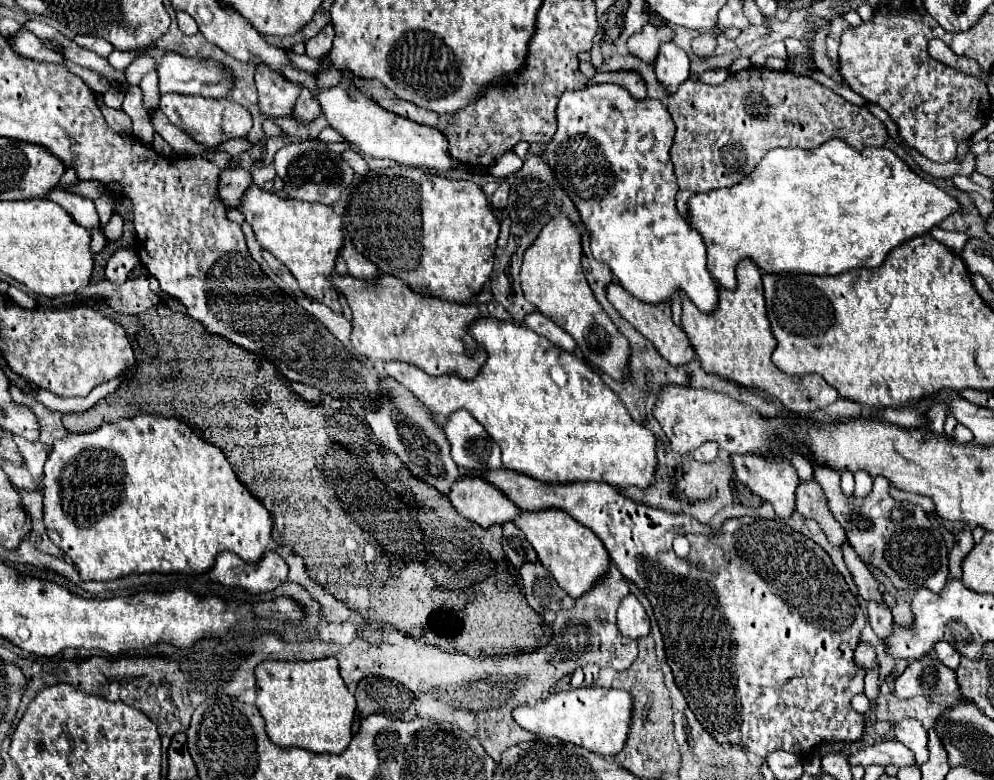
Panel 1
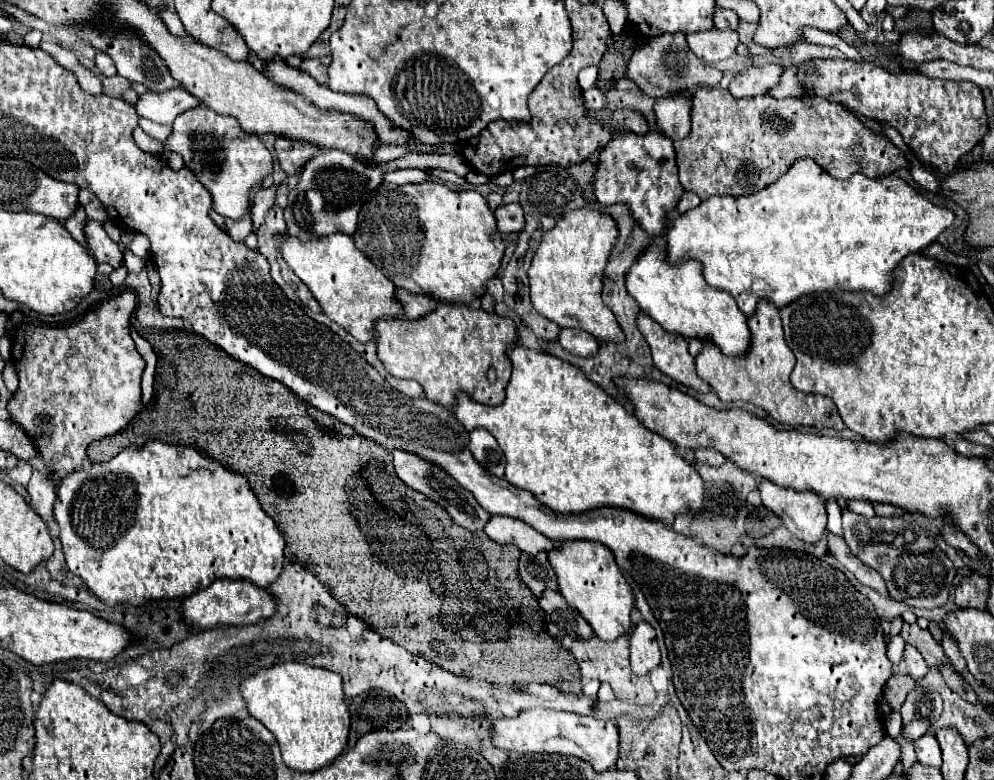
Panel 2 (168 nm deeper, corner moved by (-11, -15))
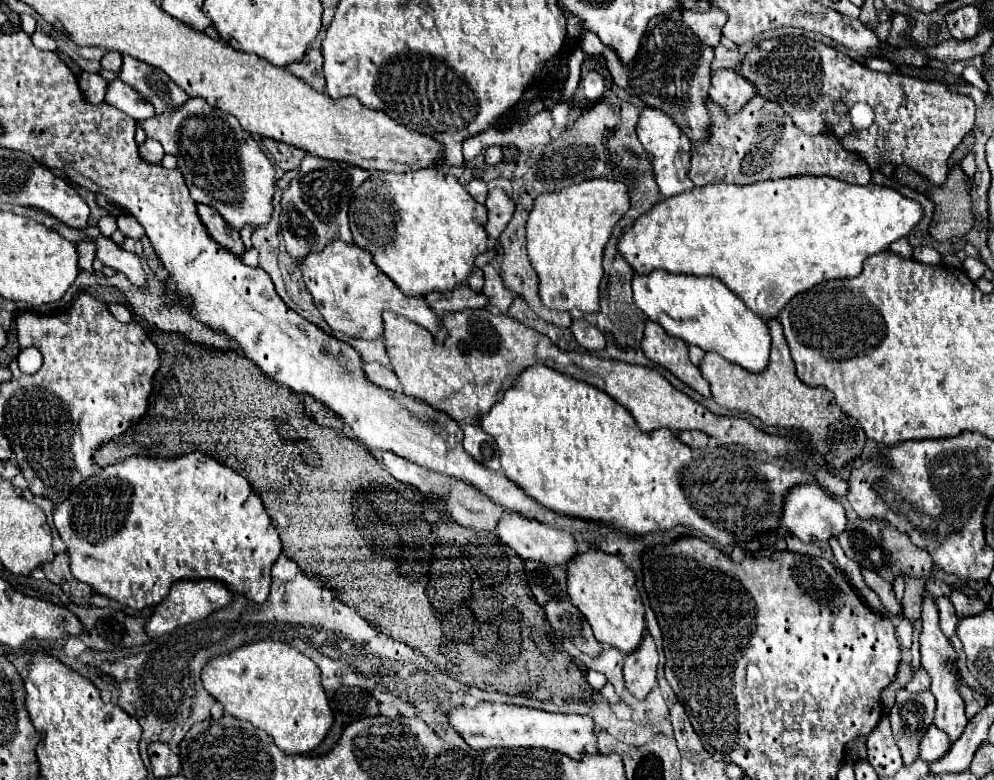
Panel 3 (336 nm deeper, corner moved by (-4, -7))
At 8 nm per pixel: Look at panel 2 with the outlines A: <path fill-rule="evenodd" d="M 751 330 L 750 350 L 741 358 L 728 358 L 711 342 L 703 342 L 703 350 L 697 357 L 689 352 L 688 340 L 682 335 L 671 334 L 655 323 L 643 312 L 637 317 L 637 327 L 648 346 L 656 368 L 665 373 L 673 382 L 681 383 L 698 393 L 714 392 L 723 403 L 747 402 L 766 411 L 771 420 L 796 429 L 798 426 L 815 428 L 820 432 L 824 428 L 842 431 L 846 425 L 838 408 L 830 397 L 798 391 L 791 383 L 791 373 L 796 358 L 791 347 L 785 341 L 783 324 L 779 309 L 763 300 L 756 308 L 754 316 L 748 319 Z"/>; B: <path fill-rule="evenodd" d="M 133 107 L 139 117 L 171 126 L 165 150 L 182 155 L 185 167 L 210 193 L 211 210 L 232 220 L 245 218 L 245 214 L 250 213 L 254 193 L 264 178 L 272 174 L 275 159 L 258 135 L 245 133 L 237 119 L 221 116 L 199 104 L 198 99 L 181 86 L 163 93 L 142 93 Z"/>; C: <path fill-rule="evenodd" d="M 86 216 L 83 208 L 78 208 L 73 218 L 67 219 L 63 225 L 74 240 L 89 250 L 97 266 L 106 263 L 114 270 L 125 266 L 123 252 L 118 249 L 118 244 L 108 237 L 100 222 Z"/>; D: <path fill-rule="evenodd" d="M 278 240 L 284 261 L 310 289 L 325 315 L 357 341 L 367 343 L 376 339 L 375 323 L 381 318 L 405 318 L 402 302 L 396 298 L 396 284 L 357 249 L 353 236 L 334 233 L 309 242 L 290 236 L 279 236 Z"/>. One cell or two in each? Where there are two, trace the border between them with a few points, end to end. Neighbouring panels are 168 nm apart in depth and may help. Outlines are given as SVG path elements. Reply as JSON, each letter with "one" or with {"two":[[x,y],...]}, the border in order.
{"A":{"two":[[695,357],[694,367],[696,374],[710,387],[711,391]]},"B":{"two":[[198,105],[184,110],[171,125]]},"C":{"two":[[88,217],[84,226],[87,247]]},"D":"one"}

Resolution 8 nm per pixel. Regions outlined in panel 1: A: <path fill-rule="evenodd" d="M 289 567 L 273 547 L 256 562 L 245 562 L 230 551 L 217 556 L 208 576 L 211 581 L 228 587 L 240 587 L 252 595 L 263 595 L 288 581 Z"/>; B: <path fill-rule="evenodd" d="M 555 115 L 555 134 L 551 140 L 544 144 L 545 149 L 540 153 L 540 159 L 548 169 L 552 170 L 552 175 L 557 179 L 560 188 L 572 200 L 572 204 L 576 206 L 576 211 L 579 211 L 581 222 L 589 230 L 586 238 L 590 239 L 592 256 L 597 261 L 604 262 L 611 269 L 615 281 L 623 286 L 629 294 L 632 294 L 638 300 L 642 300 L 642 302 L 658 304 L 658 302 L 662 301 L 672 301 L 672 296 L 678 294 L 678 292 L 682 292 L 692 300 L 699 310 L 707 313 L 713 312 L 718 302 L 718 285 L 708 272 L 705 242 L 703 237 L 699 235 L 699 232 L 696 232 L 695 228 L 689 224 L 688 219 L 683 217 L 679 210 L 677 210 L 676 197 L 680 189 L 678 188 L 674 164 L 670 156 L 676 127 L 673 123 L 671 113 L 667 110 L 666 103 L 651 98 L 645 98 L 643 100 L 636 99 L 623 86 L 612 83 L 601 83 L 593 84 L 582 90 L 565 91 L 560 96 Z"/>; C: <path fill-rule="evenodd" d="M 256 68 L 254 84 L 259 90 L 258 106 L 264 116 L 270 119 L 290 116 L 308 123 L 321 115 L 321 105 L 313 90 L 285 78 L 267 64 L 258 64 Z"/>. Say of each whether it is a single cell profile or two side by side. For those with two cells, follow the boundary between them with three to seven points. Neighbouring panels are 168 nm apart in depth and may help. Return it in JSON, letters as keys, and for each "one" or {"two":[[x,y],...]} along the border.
{"A":"one","B":"one","C":{"two":[[301,86],[291,113],[292,116]]}}

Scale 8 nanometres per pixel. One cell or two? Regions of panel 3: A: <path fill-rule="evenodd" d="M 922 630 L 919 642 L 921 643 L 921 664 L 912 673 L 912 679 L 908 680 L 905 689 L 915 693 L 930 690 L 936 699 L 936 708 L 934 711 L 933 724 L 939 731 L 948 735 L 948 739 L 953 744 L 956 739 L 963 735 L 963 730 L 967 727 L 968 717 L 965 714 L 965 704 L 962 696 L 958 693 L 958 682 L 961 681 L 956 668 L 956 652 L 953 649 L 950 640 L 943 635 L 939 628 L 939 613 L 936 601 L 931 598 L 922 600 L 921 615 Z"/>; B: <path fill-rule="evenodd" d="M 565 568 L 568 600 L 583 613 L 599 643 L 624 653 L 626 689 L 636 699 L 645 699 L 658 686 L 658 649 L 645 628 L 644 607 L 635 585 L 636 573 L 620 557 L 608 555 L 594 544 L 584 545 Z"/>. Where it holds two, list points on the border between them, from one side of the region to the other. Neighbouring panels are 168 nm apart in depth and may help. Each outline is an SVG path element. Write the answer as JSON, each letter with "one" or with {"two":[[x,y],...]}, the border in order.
{"A":{"two":[[920,665],[930,678],[930,689]]},"B":{"two":[[646,631],[642,635],[637,647],[624,654]]}}

